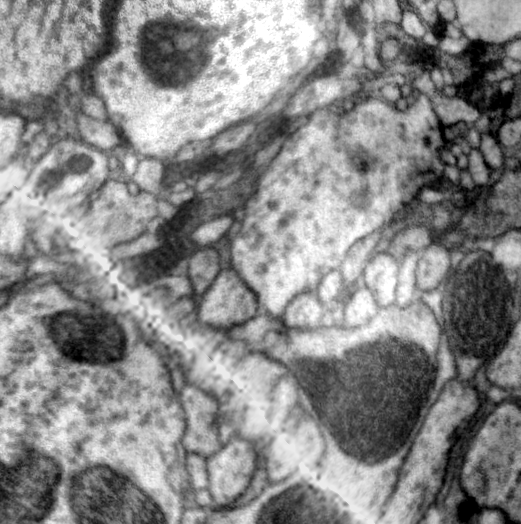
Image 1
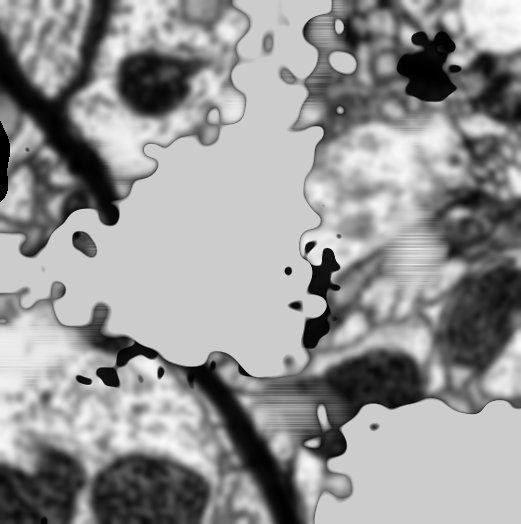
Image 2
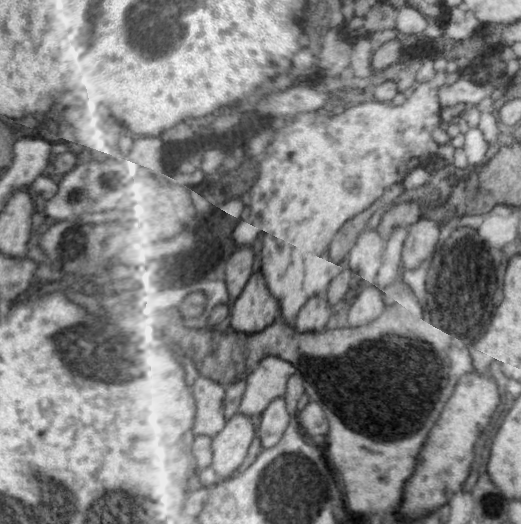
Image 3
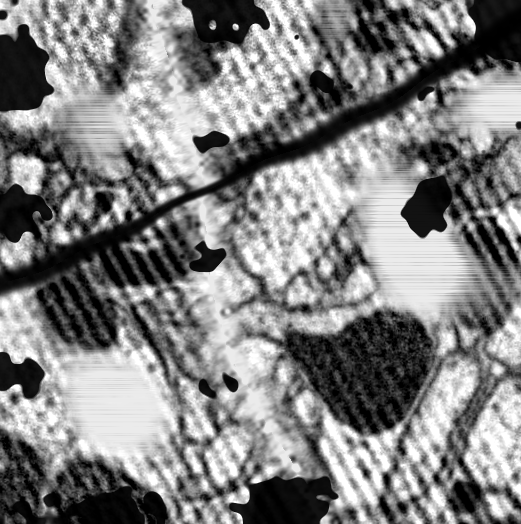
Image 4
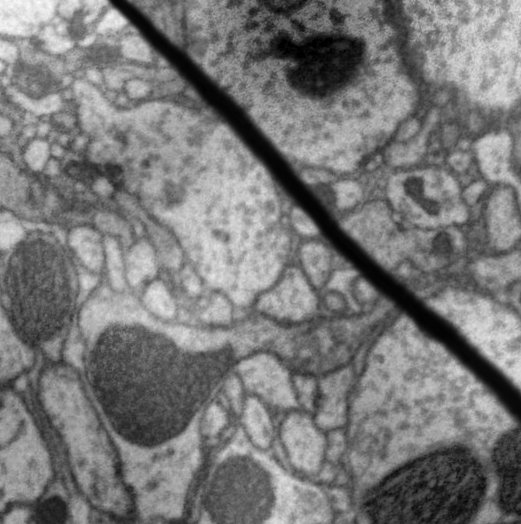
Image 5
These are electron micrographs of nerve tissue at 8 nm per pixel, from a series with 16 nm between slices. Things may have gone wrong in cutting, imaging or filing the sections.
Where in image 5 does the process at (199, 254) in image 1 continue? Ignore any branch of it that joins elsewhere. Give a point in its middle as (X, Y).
(314, 257)

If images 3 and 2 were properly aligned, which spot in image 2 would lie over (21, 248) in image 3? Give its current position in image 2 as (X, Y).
(27, 214)

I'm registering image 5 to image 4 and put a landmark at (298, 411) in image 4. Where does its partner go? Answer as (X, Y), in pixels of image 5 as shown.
(221, 424)

